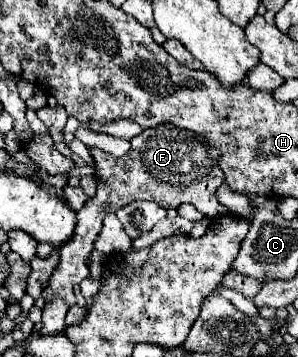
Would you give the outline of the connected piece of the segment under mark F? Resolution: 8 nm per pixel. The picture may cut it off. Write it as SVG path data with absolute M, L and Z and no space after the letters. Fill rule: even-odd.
M162 124L132 138L130 152L122 158L116 158L100 148L90 148L90 154L94 158L96 174L100 176L98 192L78 210L76 236L60 248L60 264L50 278L50 284L42 292L44 302L50 302L50 298L58 294L68 308L76 304L76 296L72 292L74 286L90 274L86 256L92 252L92 244L102 230L102 220L106 214L116 212L134 200L150 200L164 208L178 208L180 204L188 202L196 206L206 218L228 212L216 198L216 190L224 184L224 174L218 164L218 150L190 130Z

